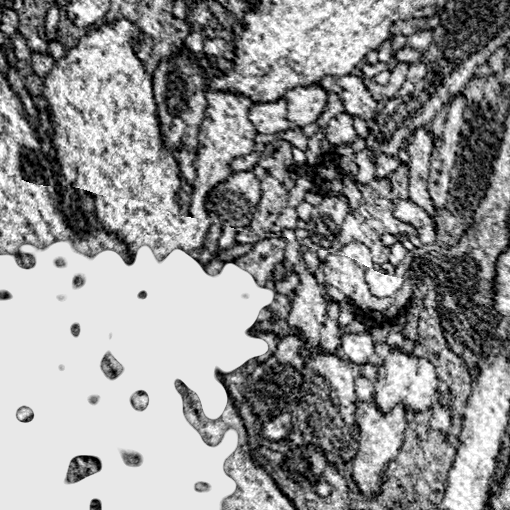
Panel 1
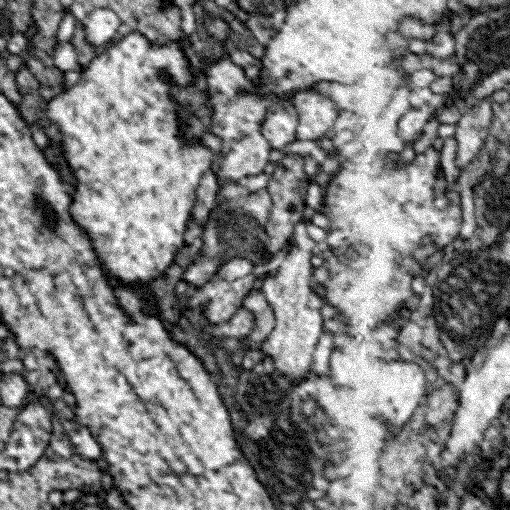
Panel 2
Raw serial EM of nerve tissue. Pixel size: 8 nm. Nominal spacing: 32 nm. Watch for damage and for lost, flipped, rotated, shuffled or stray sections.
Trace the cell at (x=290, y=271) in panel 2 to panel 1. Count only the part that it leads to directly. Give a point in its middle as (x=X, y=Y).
(x=309, y=310)

